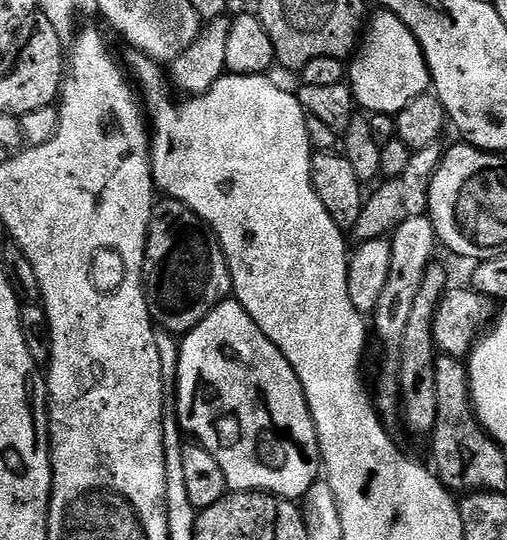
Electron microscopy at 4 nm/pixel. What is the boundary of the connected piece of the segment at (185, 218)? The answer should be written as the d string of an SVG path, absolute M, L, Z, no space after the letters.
M163 199L151 211L151 222L147 228L147 246L143 256L143 292L147 294L147 306L156 326L174 335L187 333L213 307L232 296L231 272L223 254L223 248L215 238L215 232L207 222L202 221L187 205L179 201Z

